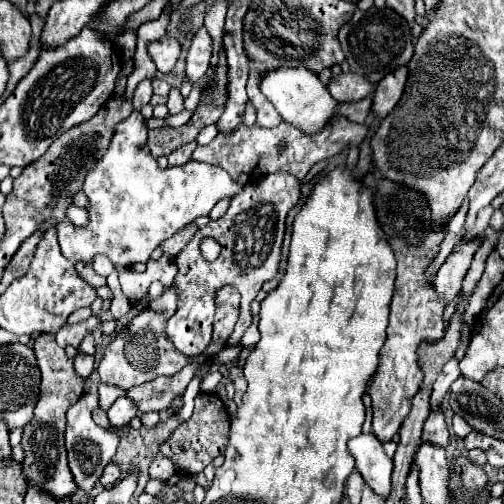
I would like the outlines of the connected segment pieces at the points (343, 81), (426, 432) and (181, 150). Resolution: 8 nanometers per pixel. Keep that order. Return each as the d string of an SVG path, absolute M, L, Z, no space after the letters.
M349 72L349 74L333 76L327 88L331 96L341 104L341 102L357 102L357 100L367 98L369 94L373 94L375 84L371 84L367 78L355 72Z
M435 410L429 414L423 428L423 440L435 440L435 444L443 448L449 444L449 432L447 432L443 410Z
M189 142L185 146L179 146L177 150L173 150L167 160L169 160L169 166L179 166L179 164L187 164L191 160L191 154L193 150L197 148L197 142Z

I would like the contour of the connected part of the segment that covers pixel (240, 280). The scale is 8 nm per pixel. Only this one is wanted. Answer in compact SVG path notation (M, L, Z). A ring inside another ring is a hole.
M287 172L267 174L263 182L247 184L231 198L229 210L219 220L211 220L207 226L199 228L193 240L177 256L179 272L173 286L179 292L179 308L167 322L167 336L179 352L199 356L209 346L215 314L215 290L225 284L237 288L241 294L241 336L251 326L251 302L259 294L263 282L273 280L279 272L285 220L289 210L299 202L299 188L299 180ZM207 236L221 244L221 254L215 262L201 262L199 244L201 238Z

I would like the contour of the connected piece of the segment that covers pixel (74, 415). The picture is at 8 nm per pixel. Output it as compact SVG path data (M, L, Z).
M83 394L69 410L67 410L67 432L65 432L65 442L67 442L67 454L69 454L69 468L71 474L75 478L75 484L85 490L91 492L95 482L101 478L105 466L111 462L111 458L115 456L117 444L119 444L119 434L111 432L111 430L103 430L99 428L93 418L91 412L97 408L99 398L97 394Z

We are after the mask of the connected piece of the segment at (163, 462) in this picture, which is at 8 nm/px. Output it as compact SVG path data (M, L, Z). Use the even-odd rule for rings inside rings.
M161 452L153 458L151 466L149 466L149 476L152 479L168 480L175 474L175 468L171 466L171 460L167 460Z

